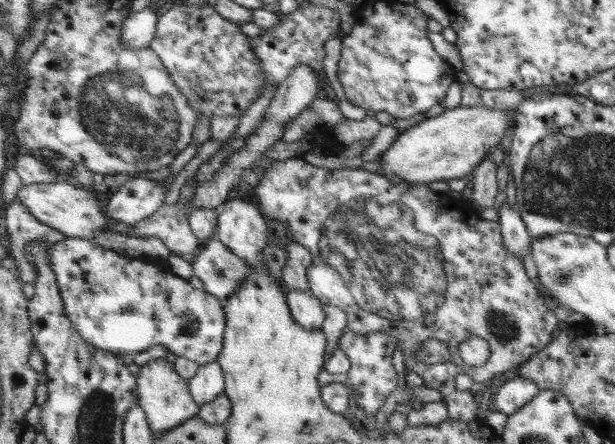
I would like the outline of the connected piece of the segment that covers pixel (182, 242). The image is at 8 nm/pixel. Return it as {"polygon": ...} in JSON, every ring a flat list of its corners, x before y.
{"polygon":[[195,176,195,179,182,186,177,203,163,205,155,214,132,225,129,237,155,237,170,251,177,252,178,256,185,256,189,262,194,262,191,258,199,256,203,244,193,233,187,212,190,198,195,194,200,182]]}

